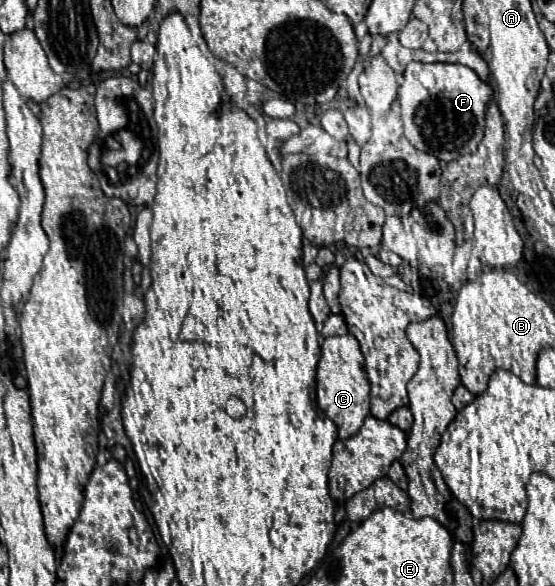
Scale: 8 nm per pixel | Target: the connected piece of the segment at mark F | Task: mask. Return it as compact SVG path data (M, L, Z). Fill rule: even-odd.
M412 61L406 67L404 83L398 89L406 139L416 149L436 155L446 163L460 155L474 153L484 133L484 113L492 97L492 87L466 65Z

